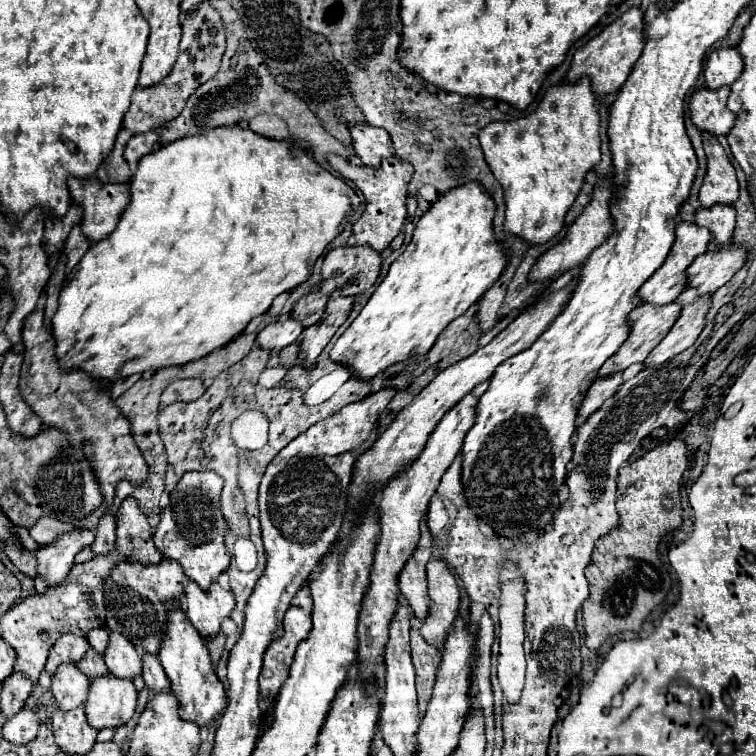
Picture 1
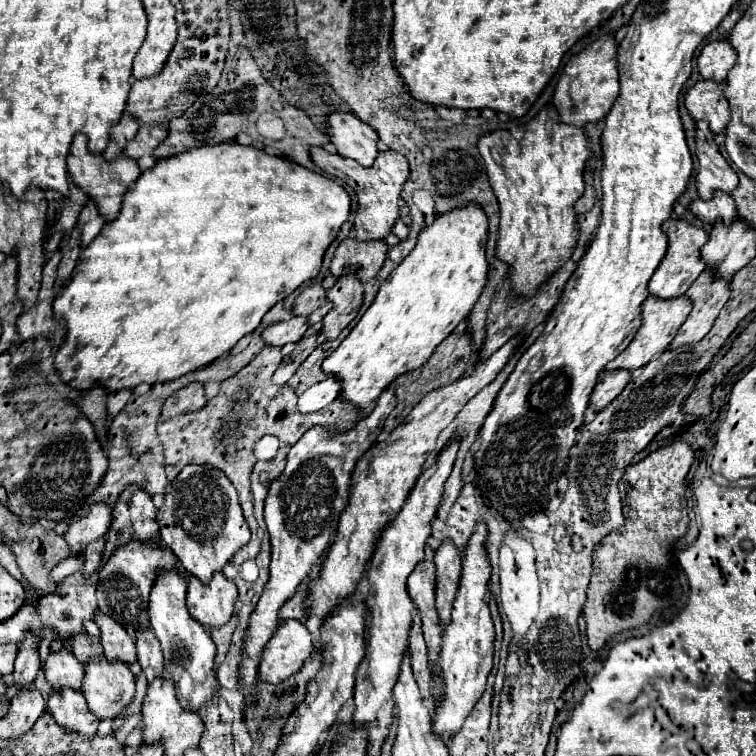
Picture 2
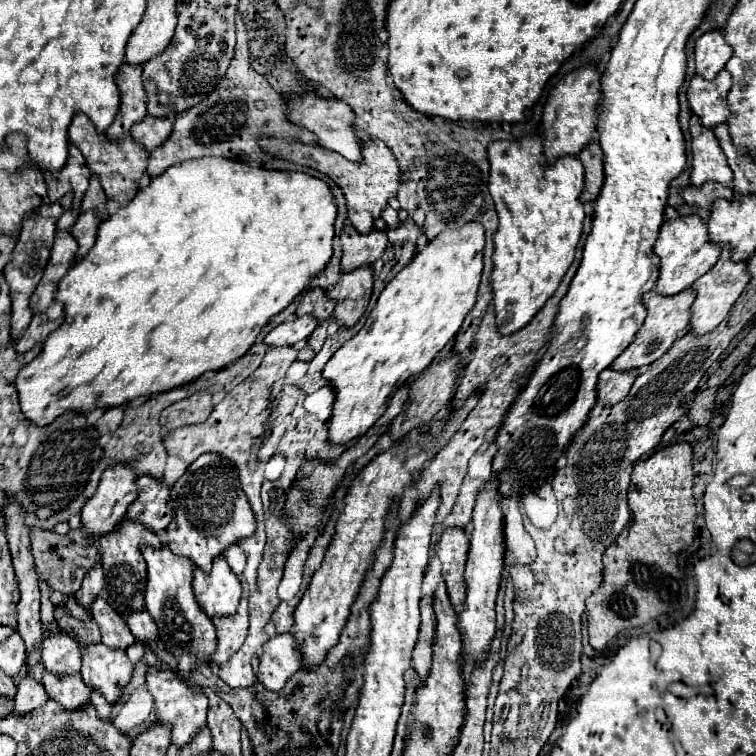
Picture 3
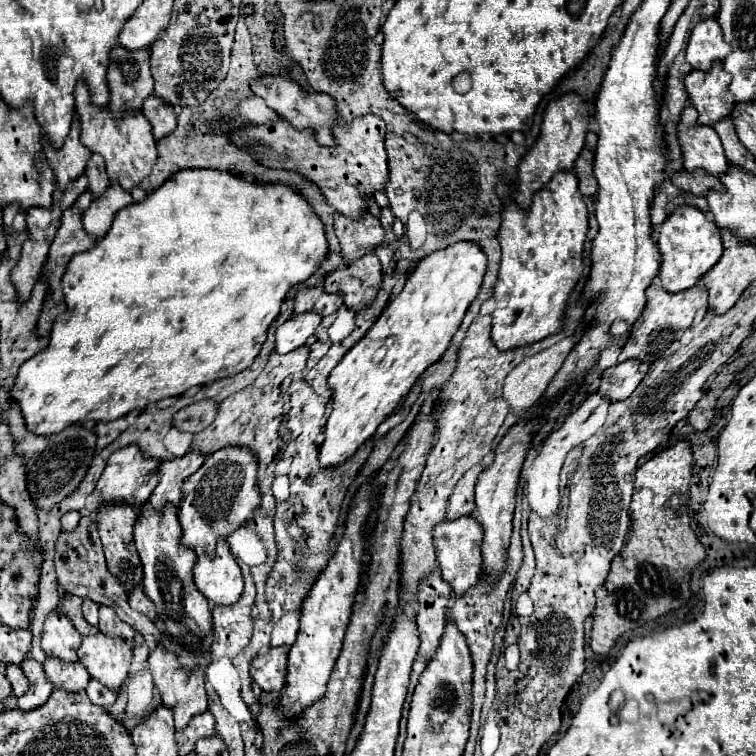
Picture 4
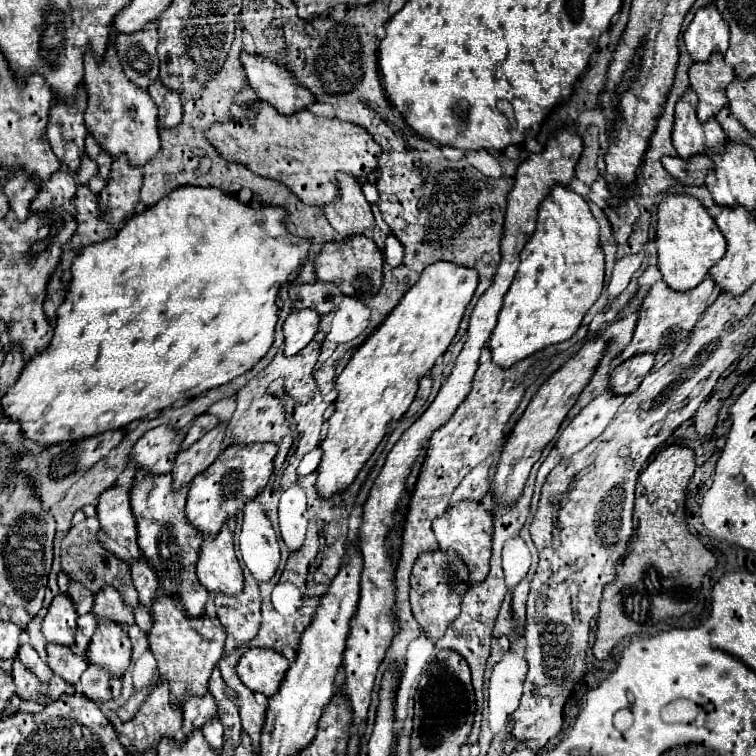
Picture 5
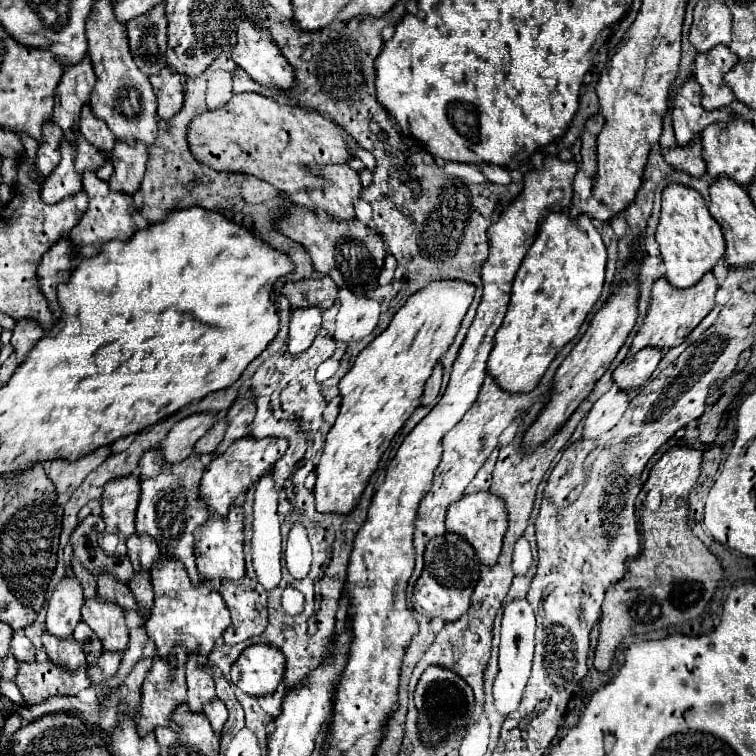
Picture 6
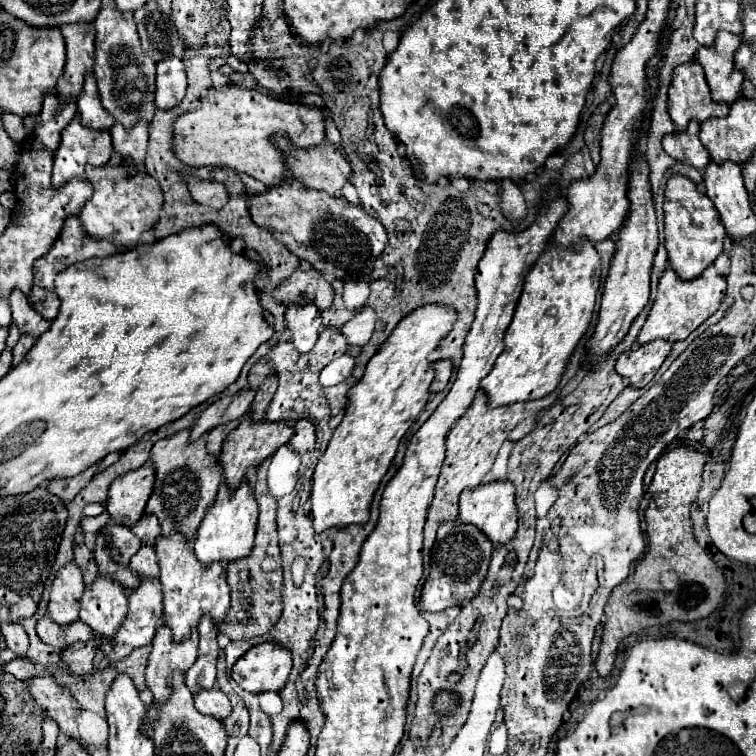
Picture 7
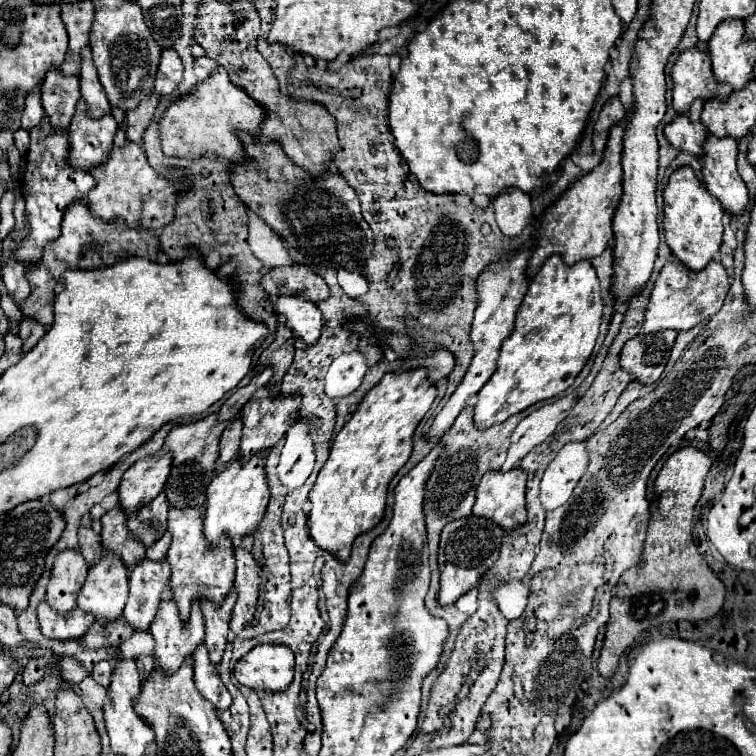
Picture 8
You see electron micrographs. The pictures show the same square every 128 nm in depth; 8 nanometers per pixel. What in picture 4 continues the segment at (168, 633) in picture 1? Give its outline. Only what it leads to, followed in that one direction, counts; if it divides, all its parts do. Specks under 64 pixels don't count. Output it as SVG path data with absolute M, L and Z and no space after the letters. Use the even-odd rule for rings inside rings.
M148 502L142 504L140 516L134 528L134 544L144 566L144 590L148 598L156 604L158 616L166 624L166 632L182 640L186 632L192 632L198 638L204 638L212 630L212 614L208 600L198 592L192 580L192 568L196 564L196 552L180 542L182 528L178 522L178 510L172 504L166 504L162 510L154 510Z

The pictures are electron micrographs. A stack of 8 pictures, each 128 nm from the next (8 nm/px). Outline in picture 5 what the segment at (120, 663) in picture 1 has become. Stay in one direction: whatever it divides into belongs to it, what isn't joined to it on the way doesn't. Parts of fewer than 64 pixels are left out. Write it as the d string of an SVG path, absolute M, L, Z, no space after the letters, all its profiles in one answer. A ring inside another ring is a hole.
M104 586L100 590L100 594L96 594L92 610L94 610L96 616L112 618L112 620L120 622L122 626L134 624L134 612L132 612L132 608L124 604L124 600L120 598L120 594L112 586Z

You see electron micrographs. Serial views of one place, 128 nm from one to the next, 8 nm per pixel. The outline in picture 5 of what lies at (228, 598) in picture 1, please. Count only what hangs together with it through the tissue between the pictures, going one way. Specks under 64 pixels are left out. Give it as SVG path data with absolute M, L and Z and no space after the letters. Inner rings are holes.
M224 524L218 536L204 538L196 574L210 594L236 596L242 592L244 576L234 552L234 536L228 524Z

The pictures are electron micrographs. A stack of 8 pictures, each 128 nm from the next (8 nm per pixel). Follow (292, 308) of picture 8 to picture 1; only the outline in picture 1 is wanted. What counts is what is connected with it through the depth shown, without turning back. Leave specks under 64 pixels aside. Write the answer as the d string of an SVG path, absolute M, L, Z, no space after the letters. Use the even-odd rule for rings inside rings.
M294 318L278 320L274 324L268 324L264 330L260 330L256 342L264 350L282 350L282 348L294 344L298 340L298 336L302 334L302 330L304 330L304 326Z

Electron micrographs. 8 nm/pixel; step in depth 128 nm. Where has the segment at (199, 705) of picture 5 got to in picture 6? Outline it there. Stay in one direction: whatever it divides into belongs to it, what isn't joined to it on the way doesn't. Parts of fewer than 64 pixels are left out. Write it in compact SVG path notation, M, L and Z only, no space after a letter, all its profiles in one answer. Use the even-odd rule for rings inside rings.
M192 652L186 664L186 682L188 682L188 704L194 712L202 712L204 704L212 700L214 680L210 666L200 666L198 652Z

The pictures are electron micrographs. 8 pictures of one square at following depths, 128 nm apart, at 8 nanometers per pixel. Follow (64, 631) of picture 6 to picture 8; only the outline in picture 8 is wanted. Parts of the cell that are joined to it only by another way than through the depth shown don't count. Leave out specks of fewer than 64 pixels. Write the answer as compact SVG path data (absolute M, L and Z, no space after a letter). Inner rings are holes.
M64 550L56 556L52 576L48 582L46 602L60 614L76 608L78 592L88 574L84 556L76 550Z

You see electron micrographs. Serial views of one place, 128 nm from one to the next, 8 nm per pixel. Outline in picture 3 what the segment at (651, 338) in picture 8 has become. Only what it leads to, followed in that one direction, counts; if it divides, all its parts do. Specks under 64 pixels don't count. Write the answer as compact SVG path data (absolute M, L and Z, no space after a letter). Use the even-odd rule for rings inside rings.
M606 368L598 380L598 404L614 406L620 400L624 400L636 378L638 378L638 370L616 372L612 368Z

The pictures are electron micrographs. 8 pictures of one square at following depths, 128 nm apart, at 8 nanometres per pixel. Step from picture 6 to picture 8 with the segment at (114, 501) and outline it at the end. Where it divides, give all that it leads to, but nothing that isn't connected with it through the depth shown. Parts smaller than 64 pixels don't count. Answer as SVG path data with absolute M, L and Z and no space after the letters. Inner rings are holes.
M170 452L146 456L138 460L132 468L128 468L118 488L124 512L136 514L144 504L154 500L162 492L170 476L170 468L172 468Z

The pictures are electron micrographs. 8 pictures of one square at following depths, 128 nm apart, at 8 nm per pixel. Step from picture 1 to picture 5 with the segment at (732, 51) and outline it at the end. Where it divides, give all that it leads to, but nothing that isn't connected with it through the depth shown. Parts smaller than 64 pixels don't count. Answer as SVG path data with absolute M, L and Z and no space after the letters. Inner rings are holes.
M716 4L700 8L684 32L684 44L694 62L708 60L714 50L724 54L728 50L728 38L728 24L720 16Z

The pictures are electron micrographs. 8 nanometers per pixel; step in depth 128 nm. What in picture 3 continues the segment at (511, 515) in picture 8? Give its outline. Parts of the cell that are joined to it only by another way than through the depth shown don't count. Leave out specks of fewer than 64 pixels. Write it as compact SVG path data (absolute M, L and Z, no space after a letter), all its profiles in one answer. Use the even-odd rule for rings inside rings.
M446 528L442 532L436 554L442 562L442 576L452 606L460 606L466 598L464 566L468 560L468 550L470 550L470 538L466 536L464 528Z

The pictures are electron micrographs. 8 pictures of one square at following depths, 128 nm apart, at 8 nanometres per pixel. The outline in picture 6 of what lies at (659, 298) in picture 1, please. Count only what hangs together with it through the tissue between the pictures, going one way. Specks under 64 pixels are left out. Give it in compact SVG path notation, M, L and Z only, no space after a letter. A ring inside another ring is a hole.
M668 184L664 188L656 240L660 244L662 262L666 266L666 280L676 288L694 286L724 256L724 236L708 212L706 200L694 188L684 184Z

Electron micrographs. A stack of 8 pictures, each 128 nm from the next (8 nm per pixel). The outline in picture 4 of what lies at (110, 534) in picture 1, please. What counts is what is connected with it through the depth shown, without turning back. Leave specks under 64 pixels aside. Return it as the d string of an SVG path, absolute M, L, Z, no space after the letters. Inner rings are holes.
M84 600L82 612L84 612L84 618L90 626L98 626L98 606L96 604L92 604L90 600Z

